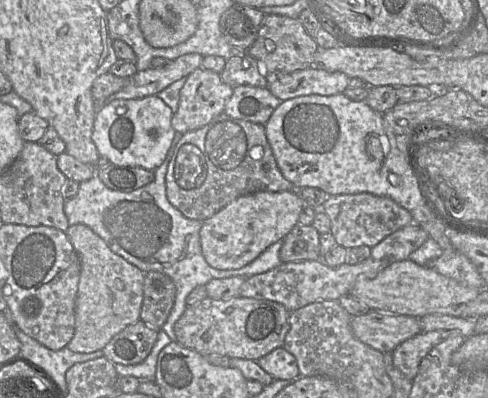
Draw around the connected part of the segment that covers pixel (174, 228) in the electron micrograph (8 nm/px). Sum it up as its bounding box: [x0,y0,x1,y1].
[64,131,283,341]

